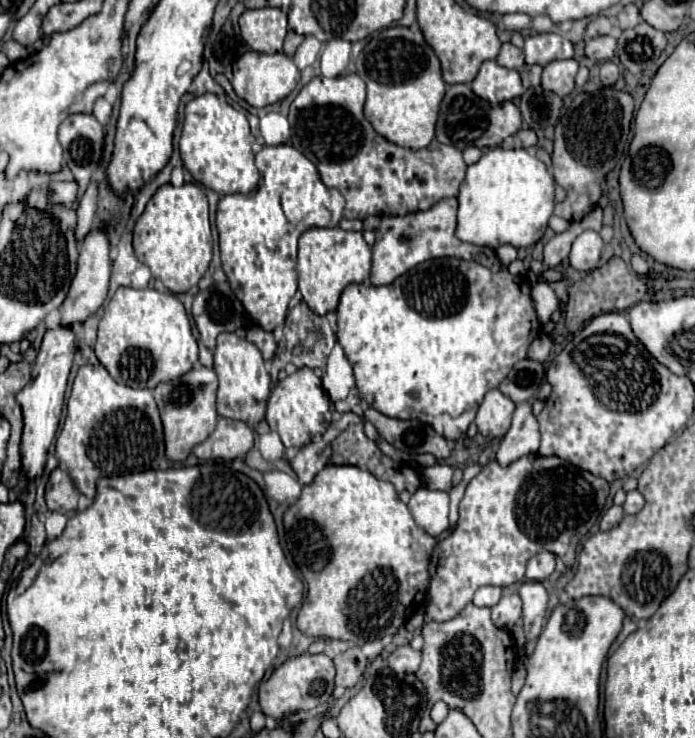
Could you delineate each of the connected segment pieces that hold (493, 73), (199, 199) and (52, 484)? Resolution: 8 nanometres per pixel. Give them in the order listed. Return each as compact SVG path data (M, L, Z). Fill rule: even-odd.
M484 61L470 87L478 97L488 103L502 103L506 99L516 99L524 93L518 71L506 69L496 61Z
M194 183L182 187L162 185L136 221L134 251L136 257L150 267L152 275L166 285L166 289L186 293L196 287L206 275L212 259L212 231L204 191Z
M54 469L46 485L46 505L50 511L68 513L78 509L80 491L74 487L70 475L62 469Z

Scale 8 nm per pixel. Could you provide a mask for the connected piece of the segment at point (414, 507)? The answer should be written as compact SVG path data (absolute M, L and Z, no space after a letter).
M420 487L410 503L408 509L414 517L414 521L432 537L440 535L448 527L448 493L446 491L430 491L426 487Z

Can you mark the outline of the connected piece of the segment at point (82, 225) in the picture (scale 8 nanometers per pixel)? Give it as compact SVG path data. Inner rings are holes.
M90 183L90 187L86 189L80 207L78 207L78 225L76 225L76 241L82 243L82 237L86 237L86 233L90 233L92 225L94 225L94 213L96 213L96 183Z

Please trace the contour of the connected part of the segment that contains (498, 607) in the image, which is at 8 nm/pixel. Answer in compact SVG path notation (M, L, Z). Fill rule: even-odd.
M518 593L504 595L492 607L492 621L494 621L494 625L498 625L502 629L512 629L520 617L522 617L522 601L520 601Z

